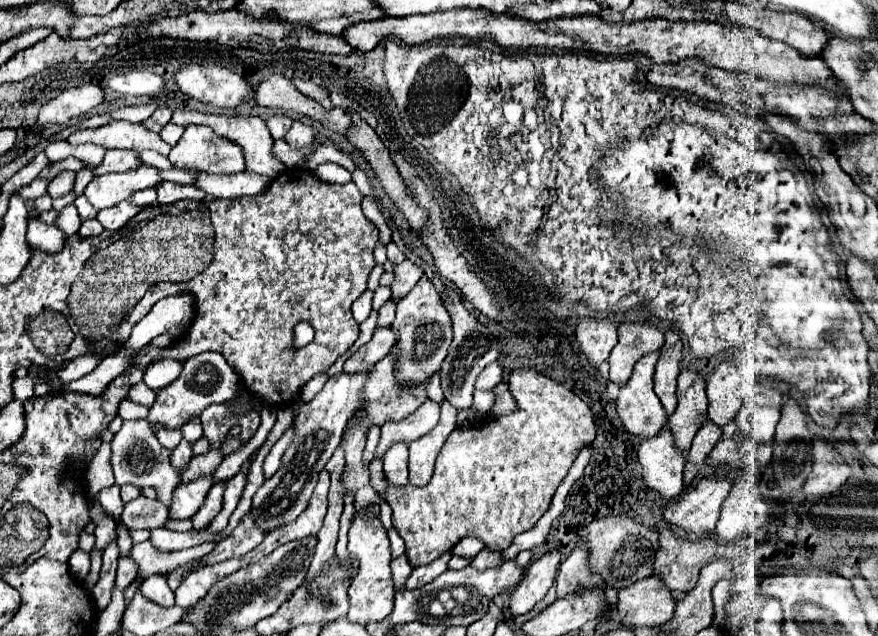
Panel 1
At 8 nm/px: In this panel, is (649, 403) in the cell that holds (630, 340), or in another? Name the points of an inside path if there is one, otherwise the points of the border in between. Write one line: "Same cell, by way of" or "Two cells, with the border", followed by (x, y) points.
Two cells, with the border (620, 386), (628, 382), (633, 366), (638, 362), (638, 359), (642, 358), (642, 355), (660, 350)

